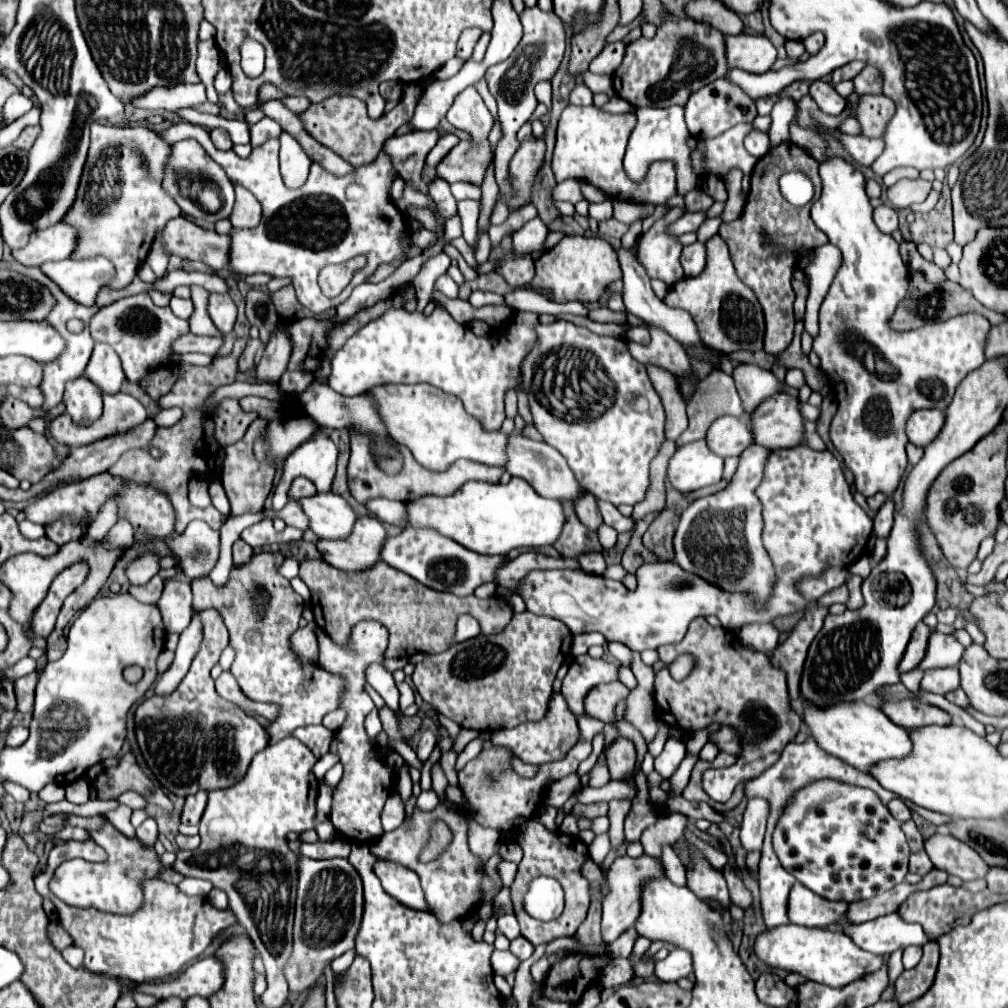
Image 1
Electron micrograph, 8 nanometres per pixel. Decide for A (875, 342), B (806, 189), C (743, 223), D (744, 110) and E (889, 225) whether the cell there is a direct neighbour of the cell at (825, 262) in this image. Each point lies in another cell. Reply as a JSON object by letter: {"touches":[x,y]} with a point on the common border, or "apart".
{"A":{"touches":[829,286]},"B":"apart","C":{"touches":[820,246]},"D":"apart","E":"apart"}

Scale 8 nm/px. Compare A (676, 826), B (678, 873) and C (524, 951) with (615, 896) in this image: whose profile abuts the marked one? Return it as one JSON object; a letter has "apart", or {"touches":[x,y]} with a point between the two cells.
{"A":{"touches":[652,856]},"B":{"touches":[662,867]},"C":"apart"}

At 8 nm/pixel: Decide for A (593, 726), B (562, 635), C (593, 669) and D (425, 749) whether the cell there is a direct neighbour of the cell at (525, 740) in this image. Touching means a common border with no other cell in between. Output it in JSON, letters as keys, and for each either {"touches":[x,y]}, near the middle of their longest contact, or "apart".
{"A":{"touches":[578,727]},"B":{"touches":[526,720]},"C":{"touches":[567,704]},"D":"apart"}

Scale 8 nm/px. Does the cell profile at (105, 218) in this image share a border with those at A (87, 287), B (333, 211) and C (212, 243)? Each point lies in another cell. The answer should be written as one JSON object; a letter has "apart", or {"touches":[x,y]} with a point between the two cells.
{"A":{"touches":[105,258]},"B":{"touches":[163,139]},"C":{"touches":[169,220]}}

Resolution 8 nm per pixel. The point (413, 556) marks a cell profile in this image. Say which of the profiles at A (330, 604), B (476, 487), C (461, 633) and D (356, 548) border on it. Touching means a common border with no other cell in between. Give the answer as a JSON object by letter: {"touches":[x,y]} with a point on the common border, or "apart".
{"A":{"touches":[423,584]},"B":{"touches":[456,542]},"C":"apart","D":{"touches":[382,546]}}

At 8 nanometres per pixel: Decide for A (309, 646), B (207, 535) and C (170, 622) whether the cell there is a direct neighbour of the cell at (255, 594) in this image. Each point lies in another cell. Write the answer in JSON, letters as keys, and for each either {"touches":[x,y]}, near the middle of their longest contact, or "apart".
{"A":{"touches":[295,652]},"B":{"touches":[199,577]},"C":{"touches":[192,595]}}

